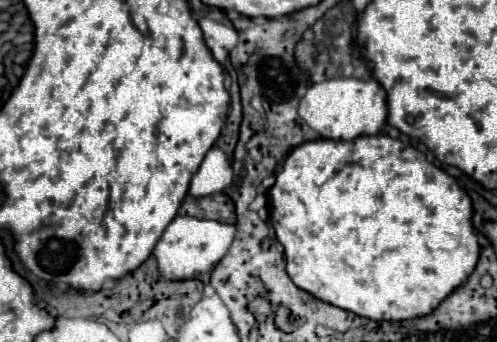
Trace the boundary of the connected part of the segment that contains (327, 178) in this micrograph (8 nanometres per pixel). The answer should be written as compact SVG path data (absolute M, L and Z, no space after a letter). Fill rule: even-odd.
M385 134L377 136L359 136L349 142L335 142L335 140L311 140L305 144L299 144L293 148L287 158L283 160L283 170L275 172L275 184L267 190L267 200L271 202L271 226L275 230L277 240L285 248L285 258L287 258L287 274L291 280L305 292L313 294L315 298L333 304L337 308L349 310L357 316L369 318L369 320L407 320L413 316L425 316L429 314L453 288L461 286L465 282L465 276L473 272L479 256L479 242L477 236L473 234L471 226L471 198L459 188L455 178L445 174L441 168L433 166L431 162L427 164L427 158L423 152L419 152L411 144L403 140L395 140Z

